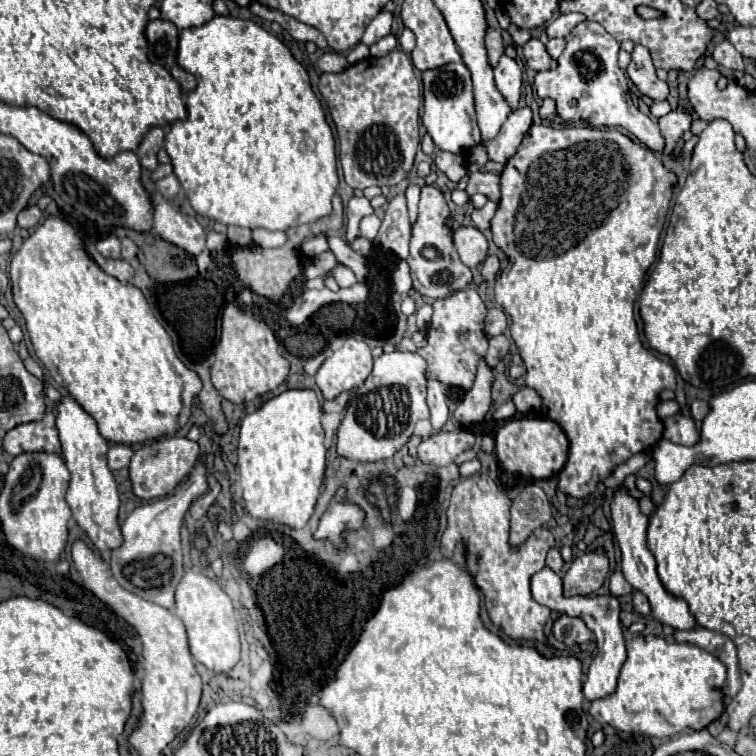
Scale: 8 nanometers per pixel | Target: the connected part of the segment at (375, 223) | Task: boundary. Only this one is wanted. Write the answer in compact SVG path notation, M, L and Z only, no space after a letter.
M372 214L360 222L359 232L360 236L366 237L373 241L379 231L381 220Z

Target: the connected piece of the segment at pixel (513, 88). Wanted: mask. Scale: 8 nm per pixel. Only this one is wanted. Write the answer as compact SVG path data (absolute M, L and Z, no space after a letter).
M505 54L499 58L499 64L495 66L495 84L511 108L517 108L517 104L519 104L521 74L523 72L513 58L509 58Z

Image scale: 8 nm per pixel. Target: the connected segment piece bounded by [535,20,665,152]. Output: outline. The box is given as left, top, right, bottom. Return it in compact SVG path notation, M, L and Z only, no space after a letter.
M581 22L565 38L567 48L559 56L559 66L551 72L539 72L535 76L535 88L539 98L553 98L557 102L557 114L563 120L575 120L575 112L585 124L595 128L625 128L643 146L653 152L663 152L663 136L659 126L643 114L631 100L627 90L627 76L617 66L619 42L597 22Z

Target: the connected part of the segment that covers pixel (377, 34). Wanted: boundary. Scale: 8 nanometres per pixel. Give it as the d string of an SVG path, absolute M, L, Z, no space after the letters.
M379 12L371 20L371 24L365 28L365 34L363 34L361 42L367 44L367 46L375 44L379 38L383 38L383 36L387 36L391 32L391 22L393 22L393 16L389 12Z

